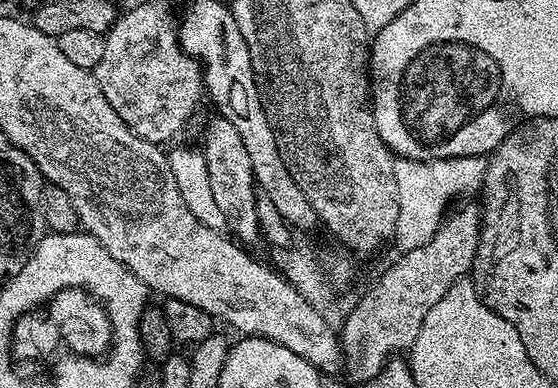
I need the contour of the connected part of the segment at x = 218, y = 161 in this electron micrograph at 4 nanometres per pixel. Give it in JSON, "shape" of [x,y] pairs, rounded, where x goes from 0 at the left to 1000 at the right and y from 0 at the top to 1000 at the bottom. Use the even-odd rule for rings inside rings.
{"shape":[[[382,296],[375,325],[367,332],[367,376],[364,376],[367,418],[371,420],[371,461],[378,461],[378,505],[403,567],[403,590],[434,634],[452,634],[453,611],[468,611],[464,585],[464,544],[461,541],[462,485],[453,461],[450,441],[450,407],[443,402],[435,358],[428,338],[421,338],[403,302]]]}

